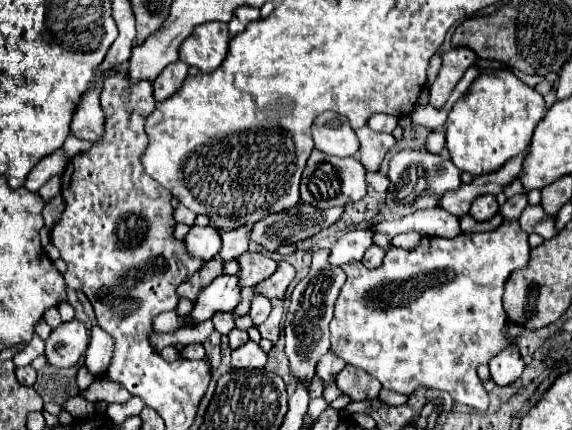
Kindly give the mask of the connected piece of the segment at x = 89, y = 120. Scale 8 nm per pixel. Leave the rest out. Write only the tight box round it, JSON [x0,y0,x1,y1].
[70,68,118,144]

